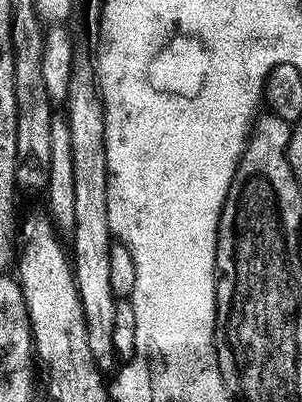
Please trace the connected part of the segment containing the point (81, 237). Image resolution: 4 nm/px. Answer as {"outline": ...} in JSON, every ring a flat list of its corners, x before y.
{"outline":[[78,74,75,83,70,85,66,94,67,116,71,127,71,151,74,164,74,192,75,192,75,223,71,230,73,249,71,245,71,264,74,269,80,302,83,303,84,321,87,327,87,345,95,359,96,366,102,375,109,375,118,368,119,358,114,345,115,307,117,296,111,289,110,282,110,249,113,236,107,219,107,167,105,151,105,119,100,100,96,99,96,88,86,85,85,76]]}

